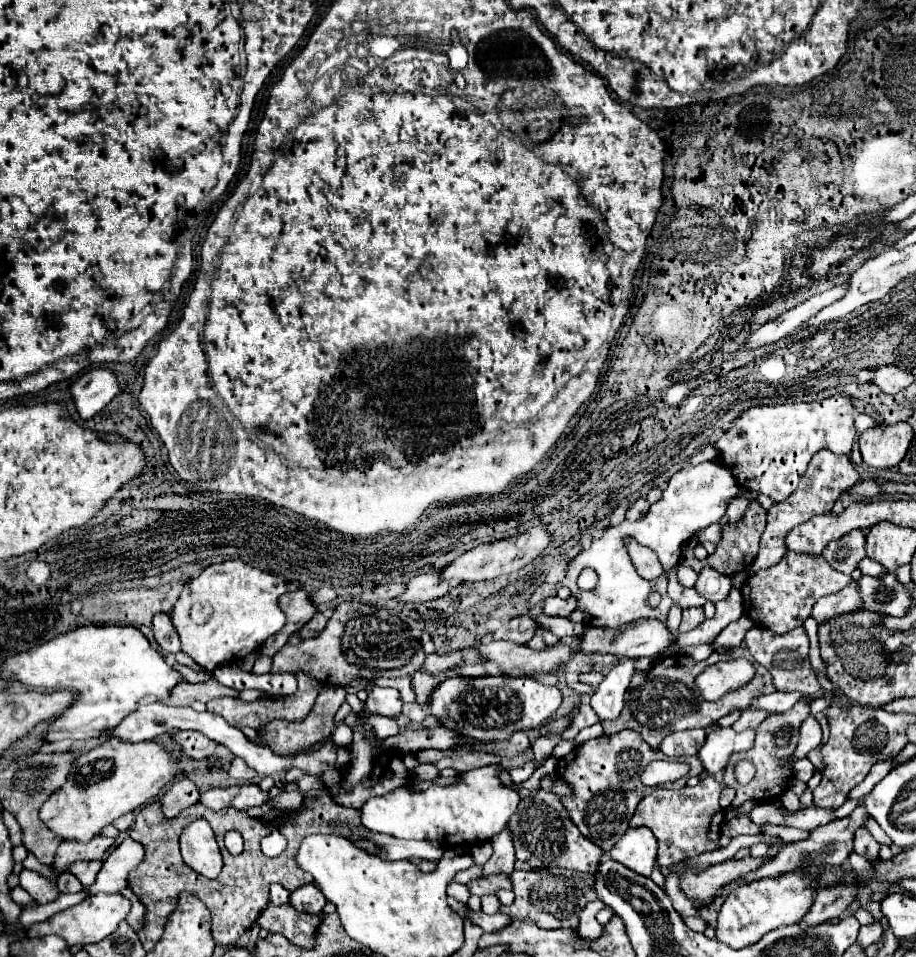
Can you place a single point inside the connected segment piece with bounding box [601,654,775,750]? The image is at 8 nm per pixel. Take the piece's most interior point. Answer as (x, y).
(665, 700)

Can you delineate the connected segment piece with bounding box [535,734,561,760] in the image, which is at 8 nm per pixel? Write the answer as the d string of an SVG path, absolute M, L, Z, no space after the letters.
M553 734L551 736L545 736L545 738L537 738L535 740L535 754L537 754L537 758L541 760L543 754L549 756L559 740L561 740L561 736L553 736Z

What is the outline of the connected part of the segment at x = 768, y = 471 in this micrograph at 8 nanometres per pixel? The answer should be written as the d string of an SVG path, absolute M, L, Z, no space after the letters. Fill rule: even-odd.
M835 394L821 402L809 404L781 404L781 406L757 406L749 408L737 418L735 426L719 438L715 444L721 450L721 462L737 478L739 486L745 490L759 490L765 496L771 496L775 502L783 502L799 484L801 476L807 472L807 464L819 450L827 448L835 454L849 454L855 438L855 406L849 396Z

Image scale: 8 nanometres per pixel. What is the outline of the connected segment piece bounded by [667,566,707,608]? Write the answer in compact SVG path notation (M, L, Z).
M671 568L667 572L667 578L669 578L669 596L675 604L679 604L681 608L689 608L689 606L705 606L705 598L695 590L695 588L683 588L679 582L677 582L677 568Z

